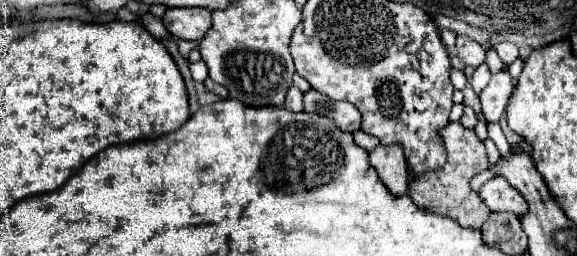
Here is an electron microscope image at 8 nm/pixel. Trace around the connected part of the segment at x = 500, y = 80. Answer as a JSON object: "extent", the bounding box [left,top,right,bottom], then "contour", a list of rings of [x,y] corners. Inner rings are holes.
{"extent":[481,68,513,122],"contour":[[[507,68],[499,70],[497,74],[491,76],[489,84],[481,92],[481,106],[483,106],[483,116],[487,122],[499,122],[501,114],[505,112],[505,104],[509,100],[509,94],[513,90],[513,78],[507,72]]]}

